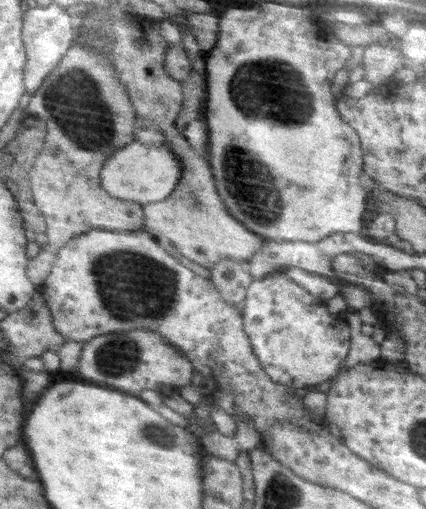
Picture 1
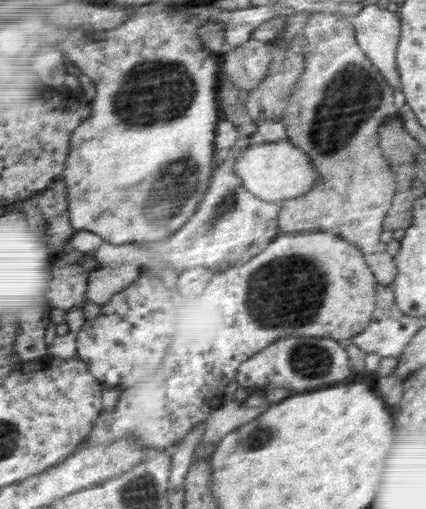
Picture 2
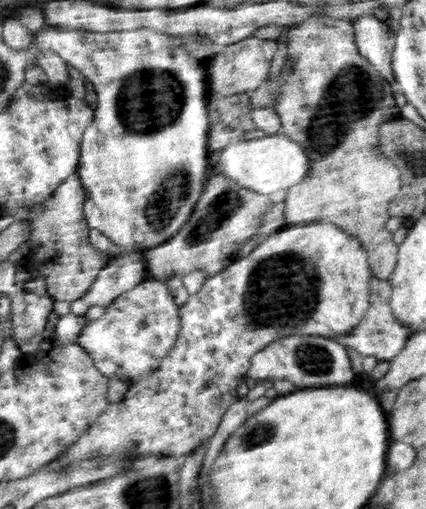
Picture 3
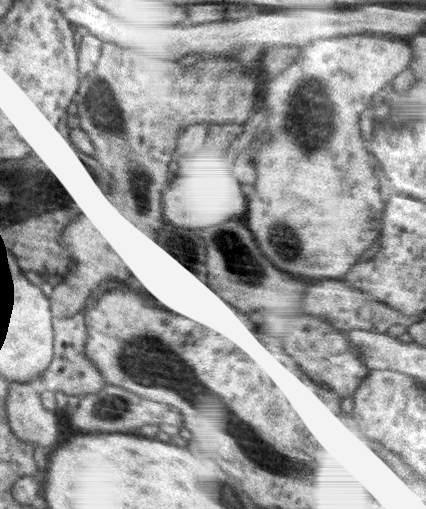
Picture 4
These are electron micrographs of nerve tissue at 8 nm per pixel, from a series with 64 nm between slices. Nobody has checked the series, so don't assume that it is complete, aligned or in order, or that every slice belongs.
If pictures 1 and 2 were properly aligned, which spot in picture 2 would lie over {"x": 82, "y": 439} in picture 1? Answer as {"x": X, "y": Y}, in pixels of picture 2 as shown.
{"x": 343, "y": 439}

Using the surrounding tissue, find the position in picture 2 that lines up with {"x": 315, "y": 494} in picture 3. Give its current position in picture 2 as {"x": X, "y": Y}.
{"x": 308, "y": 498}

